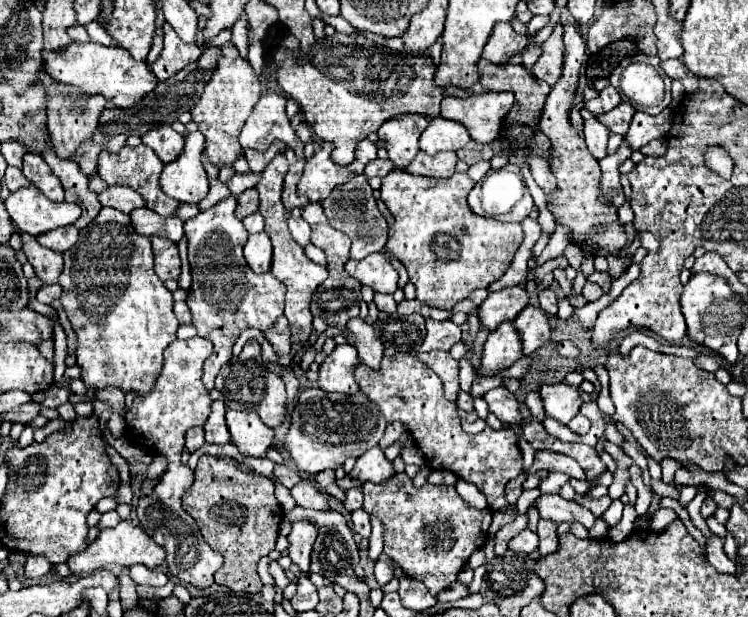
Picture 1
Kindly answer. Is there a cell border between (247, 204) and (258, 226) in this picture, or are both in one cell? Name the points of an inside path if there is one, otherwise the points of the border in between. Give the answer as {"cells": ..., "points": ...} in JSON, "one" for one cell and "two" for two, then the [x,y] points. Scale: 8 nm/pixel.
{"cells":"two","points":[[242,220],[244,218],[247,218],[248,216],[254,215],[254,212],[259,211]]}

